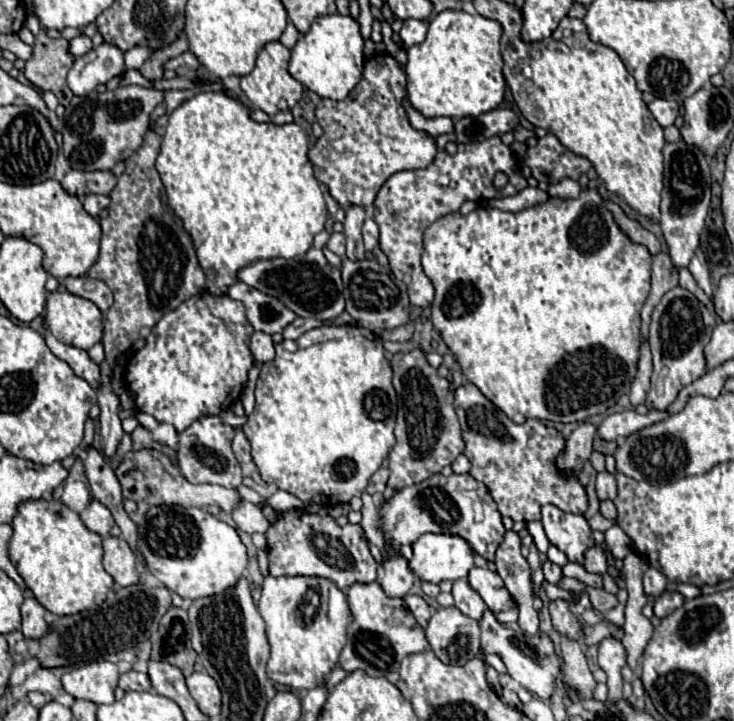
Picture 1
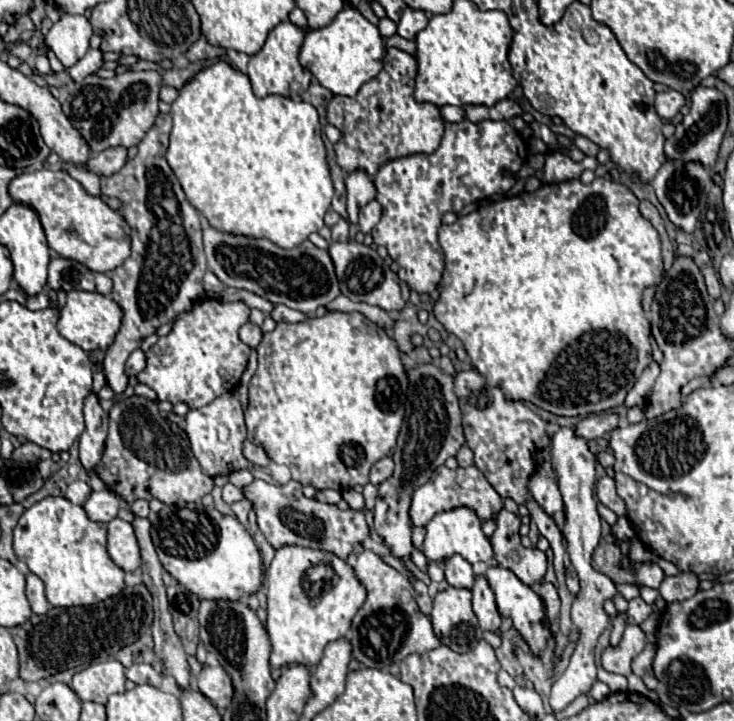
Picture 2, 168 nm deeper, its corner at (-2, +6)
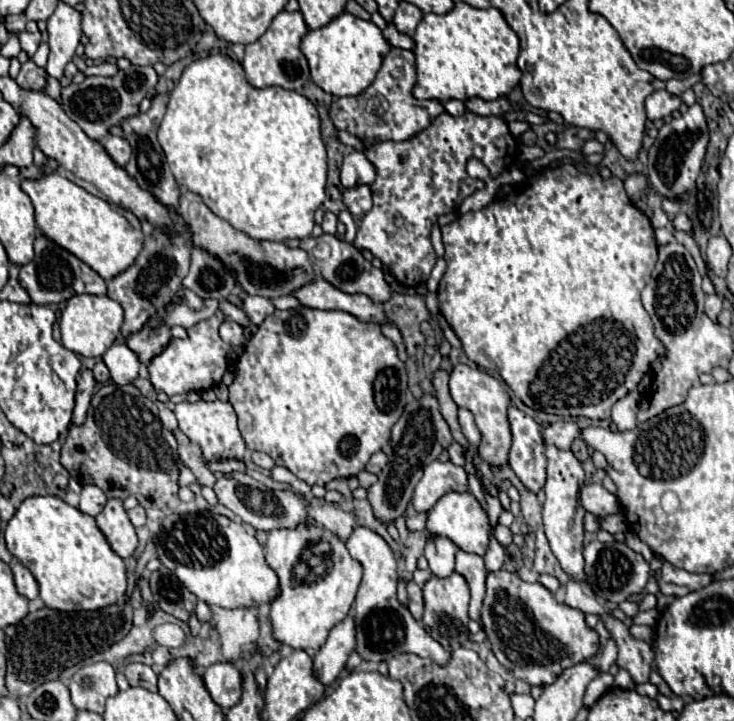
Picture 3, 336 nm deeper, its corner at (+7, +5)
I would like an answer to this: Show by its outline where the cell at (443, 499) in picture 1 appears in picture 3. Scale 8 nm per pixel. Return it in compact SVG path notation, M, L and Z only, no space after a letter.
M435 459L425 467L425 475L415 487L411 505L415 511L429 511L447 491L467 491L467 473L463 467Z

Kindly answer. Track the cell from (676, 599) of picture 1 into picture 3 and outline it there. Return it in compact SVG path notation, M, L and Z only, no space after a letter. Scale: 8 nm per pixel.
M663 561L661 573L657 577L657 583L661 587L663 595L675 595L675 597L683 597L687 593L699 591L701 587L709 585L713 581L713 575L709 579L709 575L697 575L697 573L689 573L685 569L677 569L671 563Z

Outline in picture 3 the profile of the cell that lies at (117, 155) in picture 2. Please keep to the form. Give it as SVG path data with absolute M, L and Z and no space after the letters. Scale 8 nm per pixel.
M109 137L103 145L107 149L107 153L113 157L113 161L117 165L125 165L129 161L129 155L131 155L131 145L125 137Z

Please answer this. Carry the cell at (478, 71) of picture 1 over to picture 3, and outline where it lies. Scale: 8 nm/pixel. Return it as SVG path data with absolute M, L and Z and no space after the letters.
M459 1L445 15L435 15L435 13L425 15L413 39L415 39L415 57L417 57L417 83L415 83L413 95L417 99L437 99L445 103L449 99L467 101L471 97L481 97L485 101L493 101L497 97L507 95L521 79L521 71L517 67L519 37L507 25L499 9L493 9L493 7L477 9Z

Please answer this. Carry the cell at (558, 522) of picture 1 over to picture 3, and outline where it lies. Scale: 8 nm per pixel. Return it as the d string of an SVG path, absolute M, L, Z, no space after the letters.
M509 405L509 425L513 445L509 449L509 465L527 489L537 493L545 485L545 443L541 427L527 413Z

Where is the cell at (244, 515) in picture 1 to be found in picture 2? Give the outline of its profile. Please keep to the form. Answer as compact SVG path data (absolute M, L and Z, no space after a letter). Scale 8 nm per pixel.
M226 484L224 488L222 488L222 498L224 498L224 502L226 504L234 504L234 502L240 502L240 500L244 500L244 494L242 494L242 490L240 488L236 488L234 484Z

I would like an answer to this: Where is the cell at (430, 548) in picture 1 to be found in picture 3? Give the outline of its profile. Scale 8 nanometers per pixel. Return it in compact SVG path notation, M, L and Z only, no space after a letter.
M449 491L431 509L429 519L427 519L427 531L429 531L429 535L441 535L441 537L451 539L463 551L477 553L477 555L485 555L487 545L489 545L491 525L489 525L487 511L479 505L479 501L475 499L473 493L469 493L469 491L467 493Z

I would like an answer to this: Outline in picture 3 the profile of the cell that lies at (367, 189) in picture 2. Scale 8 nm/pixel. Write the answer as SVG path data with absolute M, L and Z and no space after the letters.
M349 151L341 165L341 183L343 187L355 187L355 185L371 185L377 177L377 171L373 163L369 163L367 155L361 151Z

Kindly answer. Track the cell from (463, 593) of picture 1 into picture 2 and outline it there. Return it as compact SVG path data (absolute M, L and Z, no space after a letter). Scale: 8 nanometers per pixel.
M458 554L450 556L442 566L444 566L444 574L446 574L446 580L450 586L466 588L466 590L470 590L470 586L474 586L476 574L462 556L458 556Z

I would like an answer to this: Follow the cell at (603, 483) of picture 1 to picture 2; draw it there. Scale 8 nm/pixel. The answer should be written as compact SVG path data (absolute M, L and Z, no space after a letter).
M604 476L604 478L598 480L598 484L596 484L596 494L598 494L600 502L602 502L604 506L608 506L610 510L614 510L618 516L624 516L624 514L626 514L626 506L624 506L624 502L622 502L622 498L618 498L618 494L616 494L616 484L614 484L614 480L612 480L610 476Z

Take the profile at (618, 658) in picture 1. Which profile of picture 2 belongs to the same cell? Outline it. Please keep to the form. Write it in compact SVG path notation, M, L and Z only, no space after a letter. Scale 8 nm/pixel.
M626 625L622 639L618 646L609 645L602 652L602 668L606 672L614 672L614 674L622 674L628 676L630 664L632 660L640 654L646 645L646 637L638 625Z

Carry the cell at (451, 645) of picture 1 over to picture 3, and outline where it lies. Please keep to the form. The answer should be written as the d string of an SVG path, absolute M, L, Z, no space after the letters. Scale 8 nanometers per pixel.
M431 575L431 579L423 585L423 597L425 597L425 631L439 641L445 649L457 649L461 643L467 641L469 629L469 615L467 615L467 605L469 605L469 585L465 583L463 575L449 575L449 579L437 579Z

